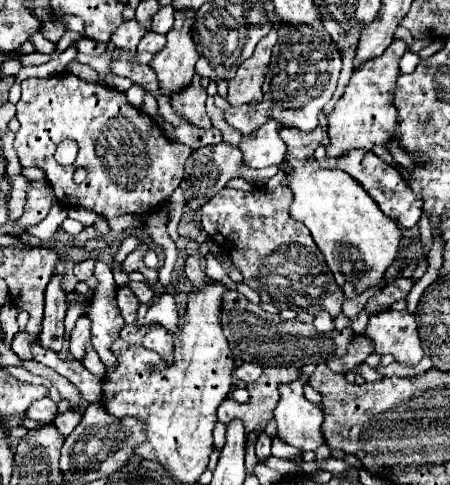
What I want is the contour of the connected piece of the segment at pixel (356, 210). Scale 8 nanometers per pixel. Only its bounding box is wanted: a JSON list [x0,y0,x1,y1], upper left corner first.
[280,113,402,299]

